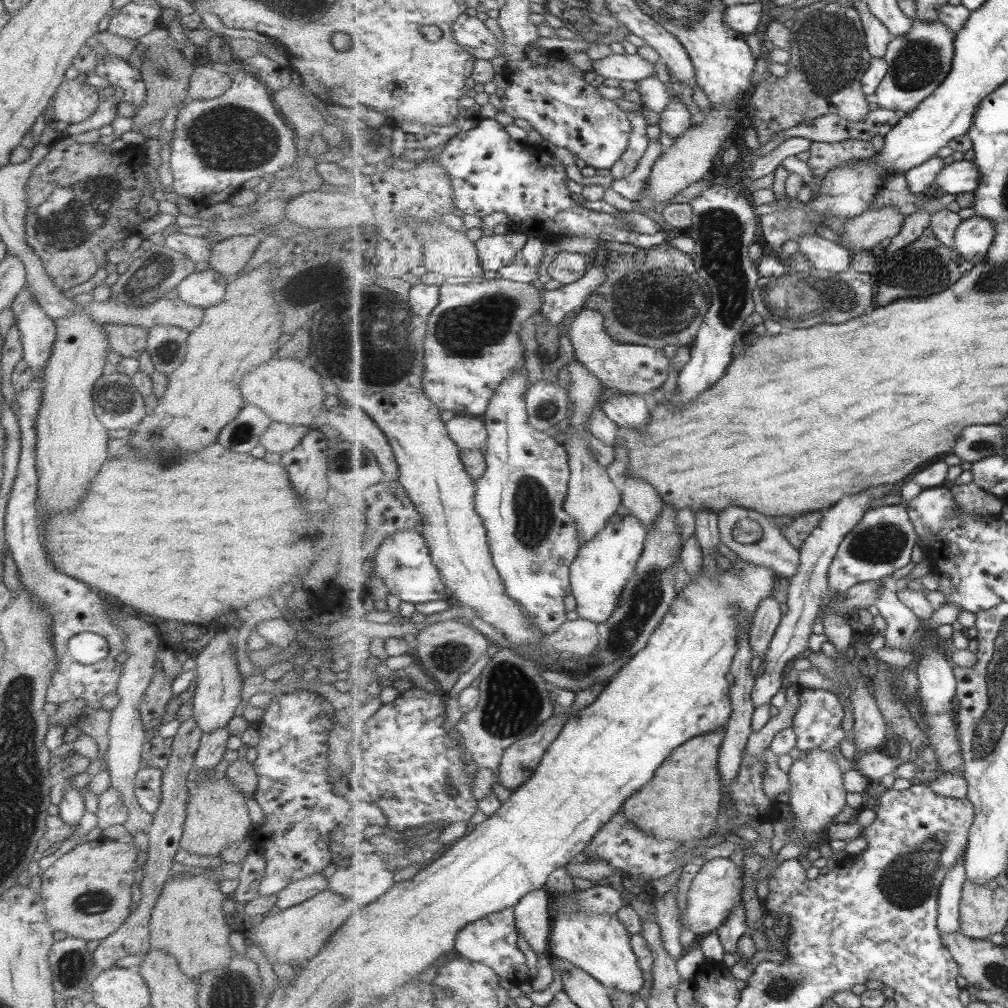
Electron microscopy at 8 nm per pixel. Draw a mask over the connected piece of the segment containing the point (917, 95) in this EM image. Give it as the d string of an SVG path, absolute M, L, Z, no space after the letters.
M941 17L933 21L917 19L908 33L894 37L884 58L889 63L890 70L874 97L879 108L903 113L917 110L919 104L933 95L951 74L956 39L955 32Z

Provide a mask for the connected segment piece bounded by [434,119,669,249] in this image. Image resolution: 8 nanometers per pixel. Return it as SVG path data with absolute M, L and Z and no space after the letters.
M483 119L473 130L459 132L445 145L443 152L434 158L434 162L440 164L452 178L455 207L459 214L473 215L483 219L495 212L502 212L509 217L508 222L517 224L517 230L529 234L529 237L535 234L541 240L549 240L554 232L556 239L562 237L579 237L582 240L601 239L630 244L638 249L653 249L655 246L666 244L669 240L664 231L649 235L621 230L621 225L617 224L614 216L579 206L567 186L567 166L559 160L559 156L555 156L552 147L513 140L506 126L494 119Z

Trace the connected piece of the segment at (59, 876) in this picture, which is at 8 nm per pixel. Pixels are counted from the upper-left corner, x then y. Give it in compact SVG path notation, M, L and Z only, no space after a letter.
M98 836L96 840L80 842L57 858L40 874L40 899L45 909L47 924L55 931L85 940L101 940L113 934L129 916L131 886L135 874L138 850L131 843L109 840Z

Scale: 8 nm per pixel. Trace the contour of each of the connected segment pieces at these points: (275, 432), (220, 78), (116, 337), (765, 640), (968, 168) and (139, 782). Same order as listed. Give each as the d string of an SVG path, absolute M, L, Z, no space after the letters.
M272 422L259 437L258 444L263 446L266 452L282 455L289 452L305 436L308 429L301 425Z
M197 66L188 80L188 91L182 105L191 100L209 100L221 96L230 87L231 77L218 67Z
M107 323L103 325L105 338L109 342L109 351L124 358L138 359L139 355L146 351L147 329L119 323Z
M770 596L760 604L748 634L754 656L760 656L761 659L766 656L783 617L783 610L774 597Z
M973 160L954 161L947 165L936 180L939 187L954 195L974 193L981 184L982 172Z
M145 767L135 773L134 795L138 805L147 814L155 814L159 806L162 772L157 768Z

